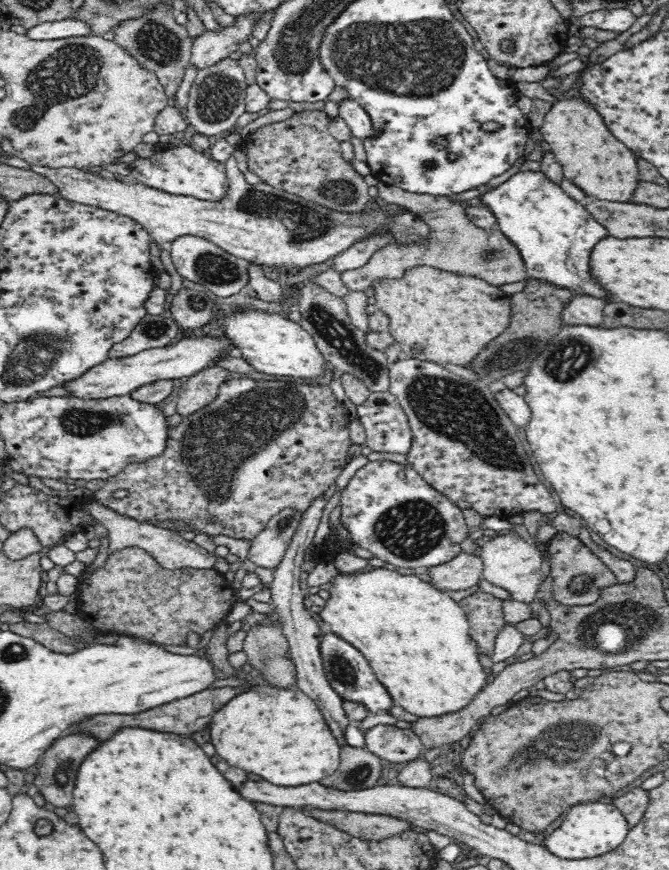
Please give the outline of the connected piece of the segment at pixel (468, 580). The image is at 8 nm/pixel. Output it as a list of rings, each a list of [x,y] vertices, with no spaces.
[[[461,552],[450,562],[430,568],[430,576],[440,591],[466,590],[482,580],[483,561],[474,554]]]

